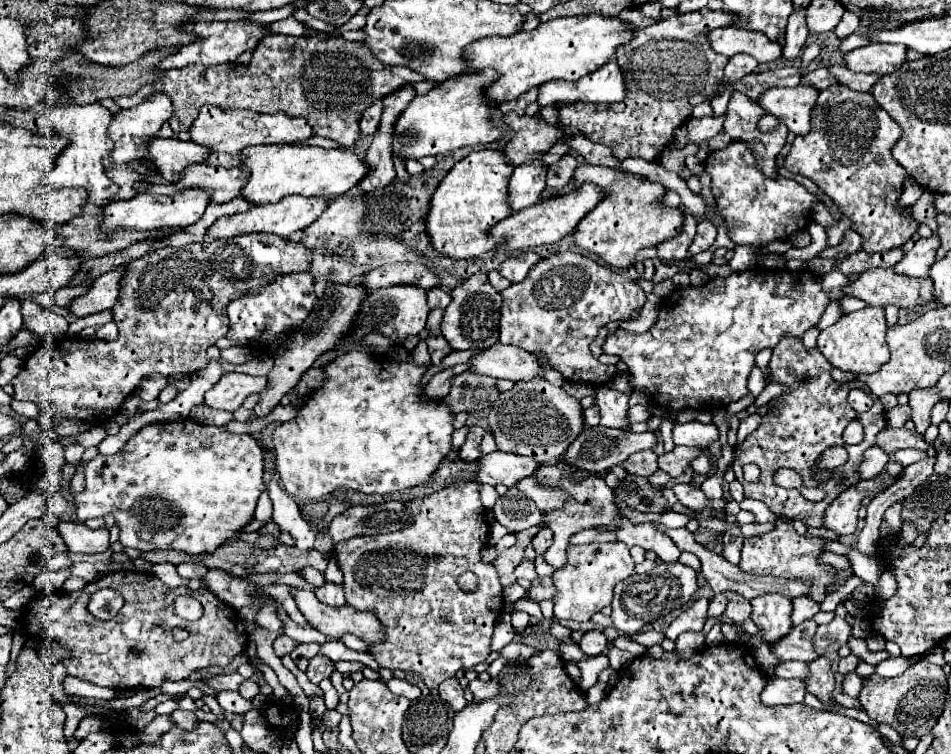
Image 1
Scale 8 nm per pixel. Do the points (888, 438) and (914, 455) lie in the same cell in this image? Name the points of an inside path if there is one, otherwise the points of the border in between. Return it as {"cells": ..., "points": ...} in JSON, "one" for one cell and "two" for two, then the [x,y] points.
{"cells":"two","points":[[888,455],[907,448],[919,449],[920,451],[926,452]]}

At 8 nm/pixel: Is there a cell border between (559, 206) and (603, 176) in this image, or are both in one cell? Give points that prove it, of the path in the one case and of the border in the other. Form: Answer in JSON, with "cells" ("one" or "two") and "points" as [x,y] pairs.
{"cells":"two","points":[[541,202],[554,198],[559,194],[568,193],[572,189],[576,190],[584,183],[593,183],[605,193],[605,197],[598,204]]}

